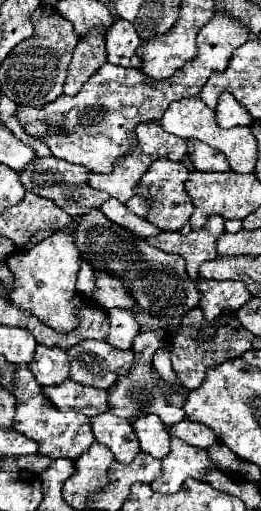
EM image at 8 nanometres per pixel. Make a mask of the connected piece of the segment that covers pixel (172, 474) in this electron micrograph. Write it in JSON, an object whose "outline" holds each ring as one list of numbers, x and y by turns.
{"outline":[[171,436,171,450,163,458,163,476,151,482,151,488,161,494,173,494,181,490,187,478,205,480,213,470,217,470,217,466,207,450,197,450]]}

